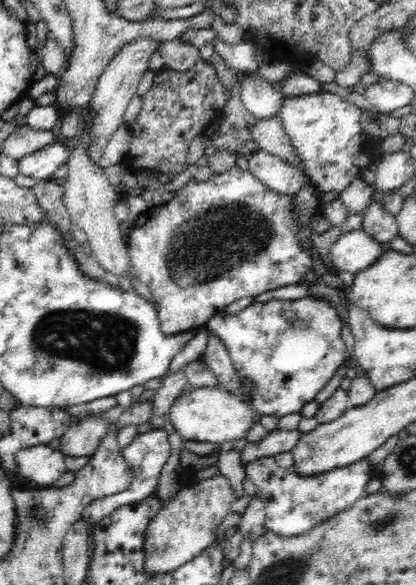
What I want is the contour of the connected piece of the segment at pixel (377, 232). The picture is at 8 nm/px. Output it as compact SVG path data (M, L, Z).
M372 201L361 214L361 229L376 241L388 243L398 235L395 216L388 213L380 202Z

